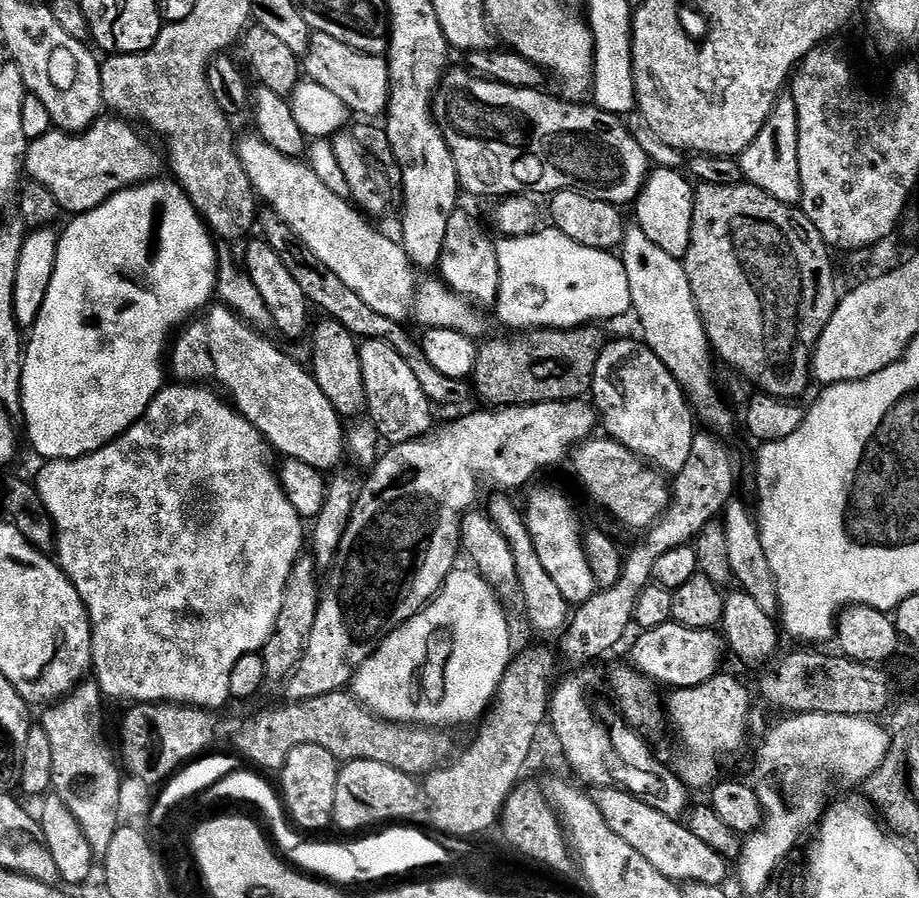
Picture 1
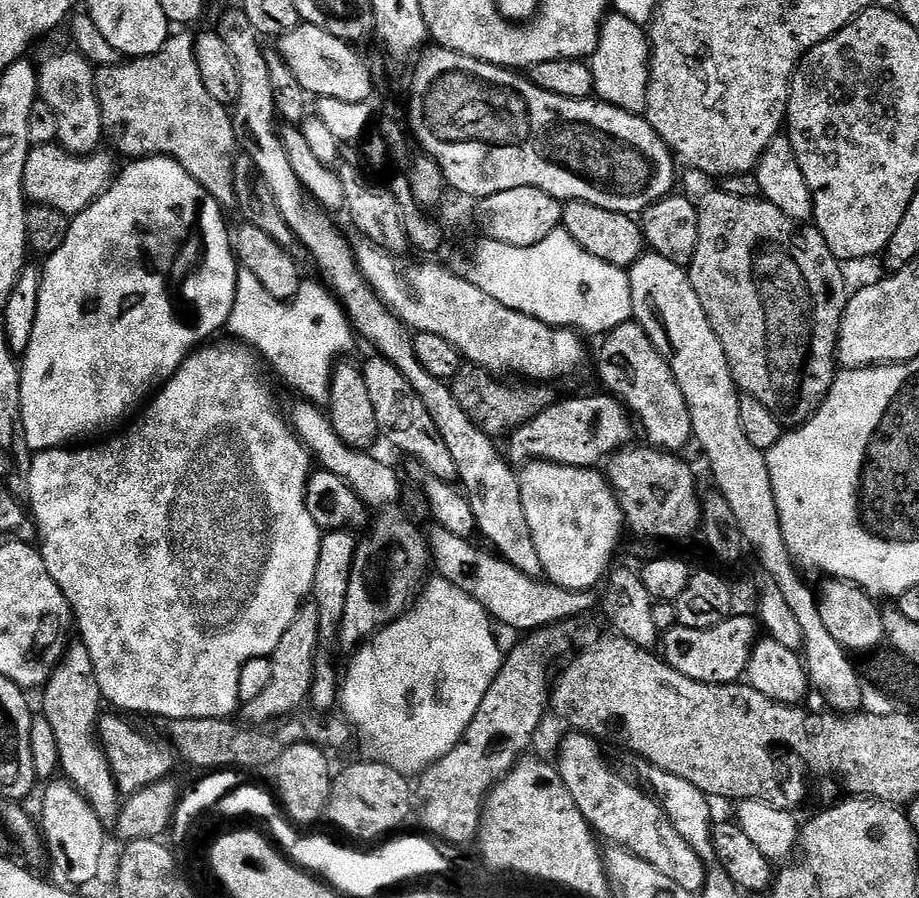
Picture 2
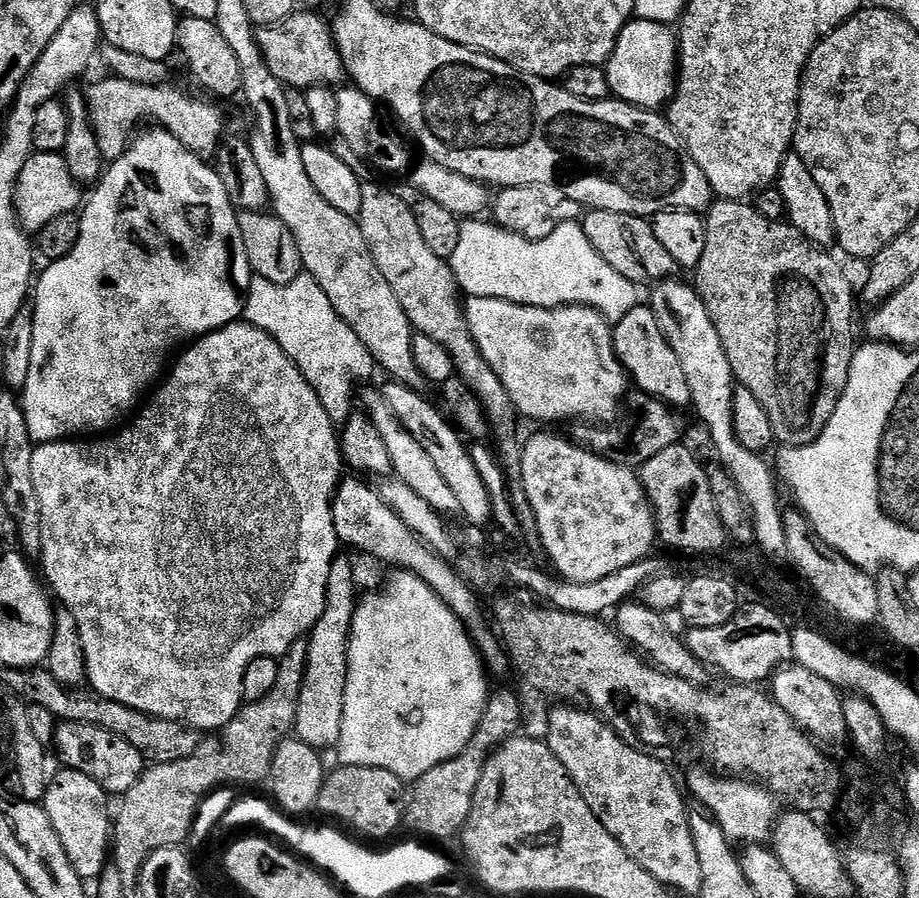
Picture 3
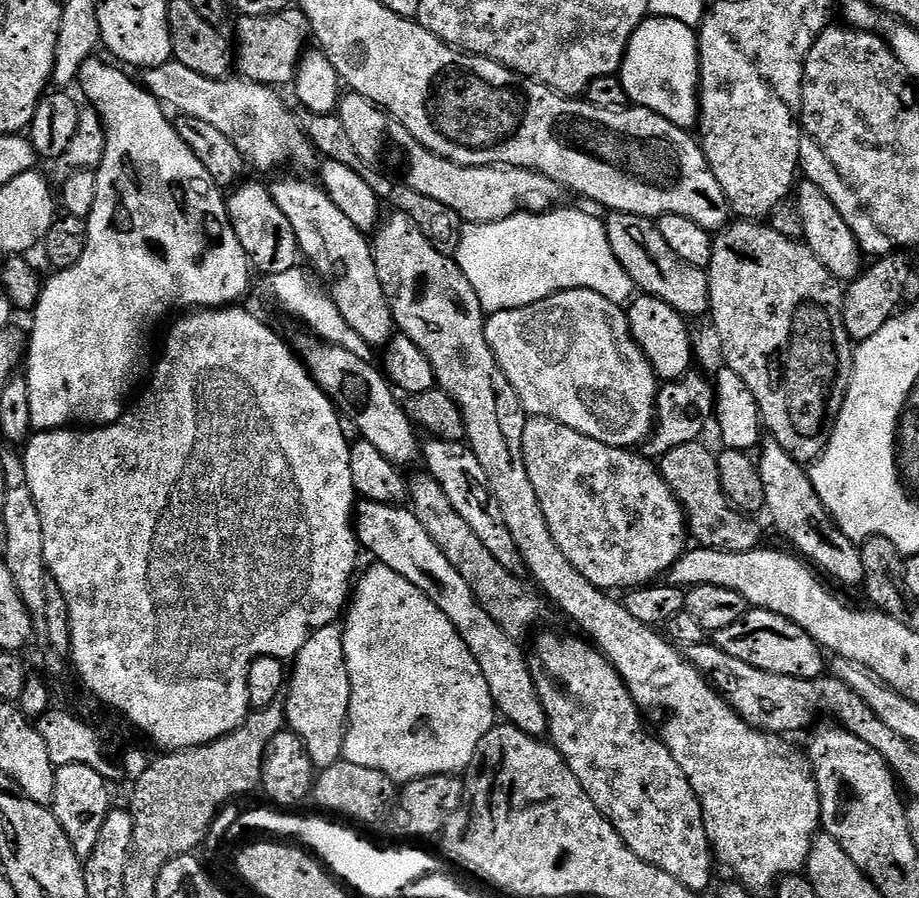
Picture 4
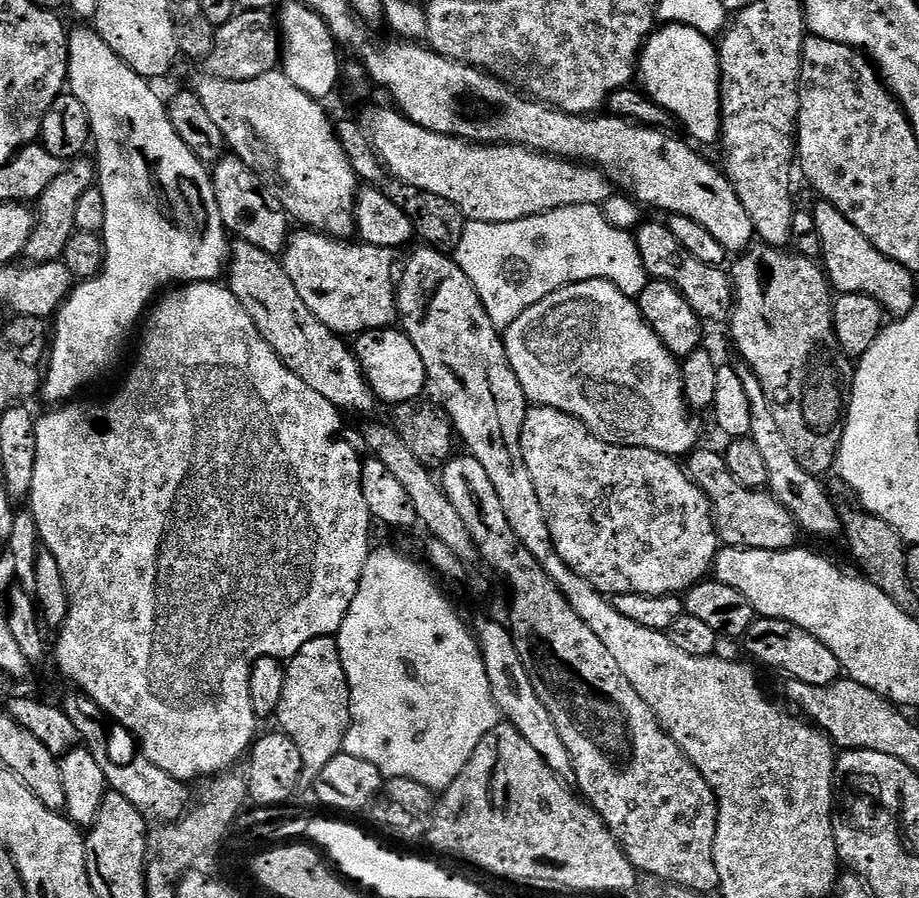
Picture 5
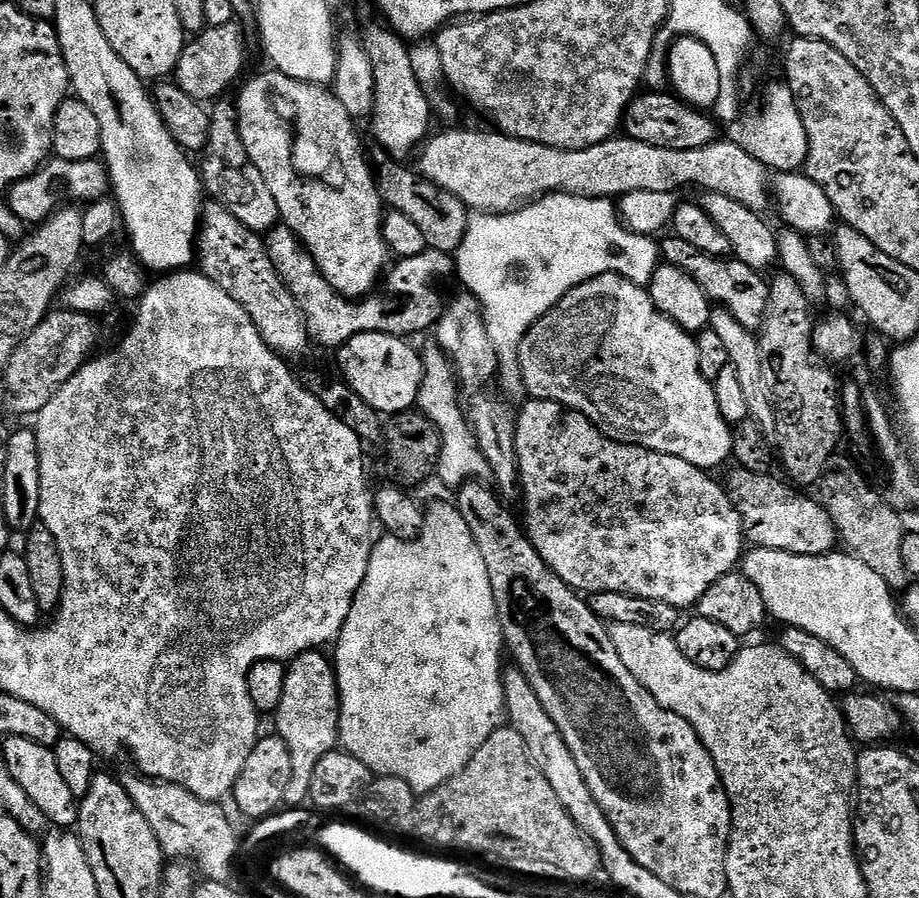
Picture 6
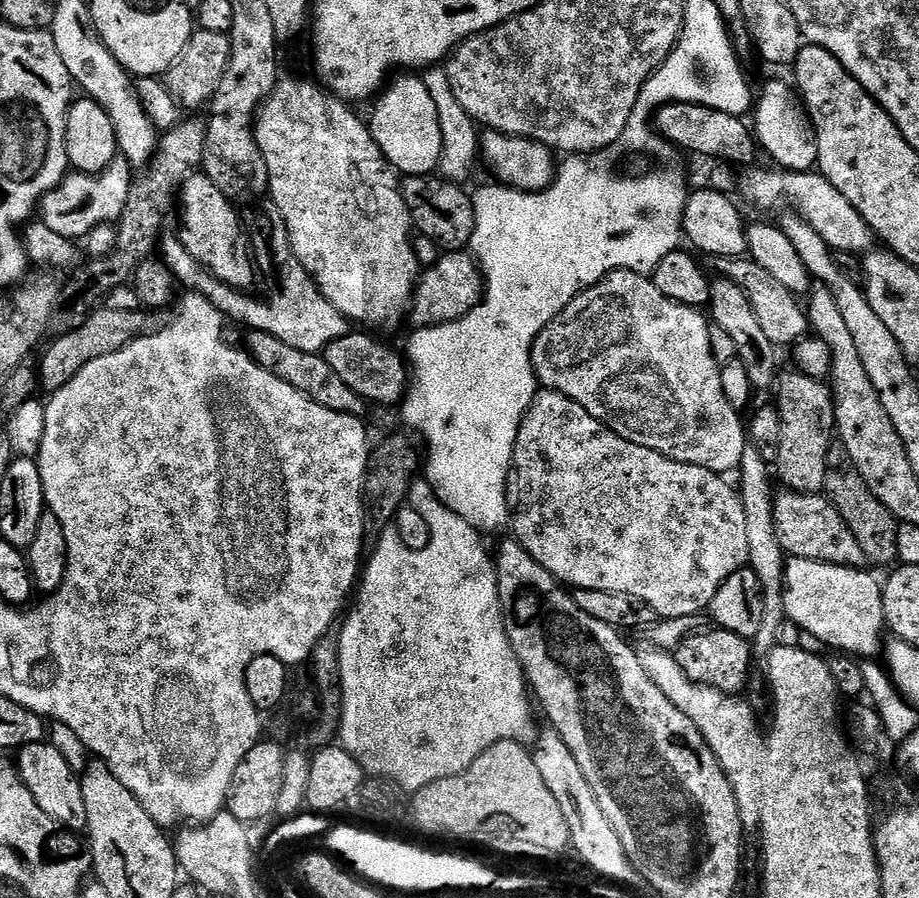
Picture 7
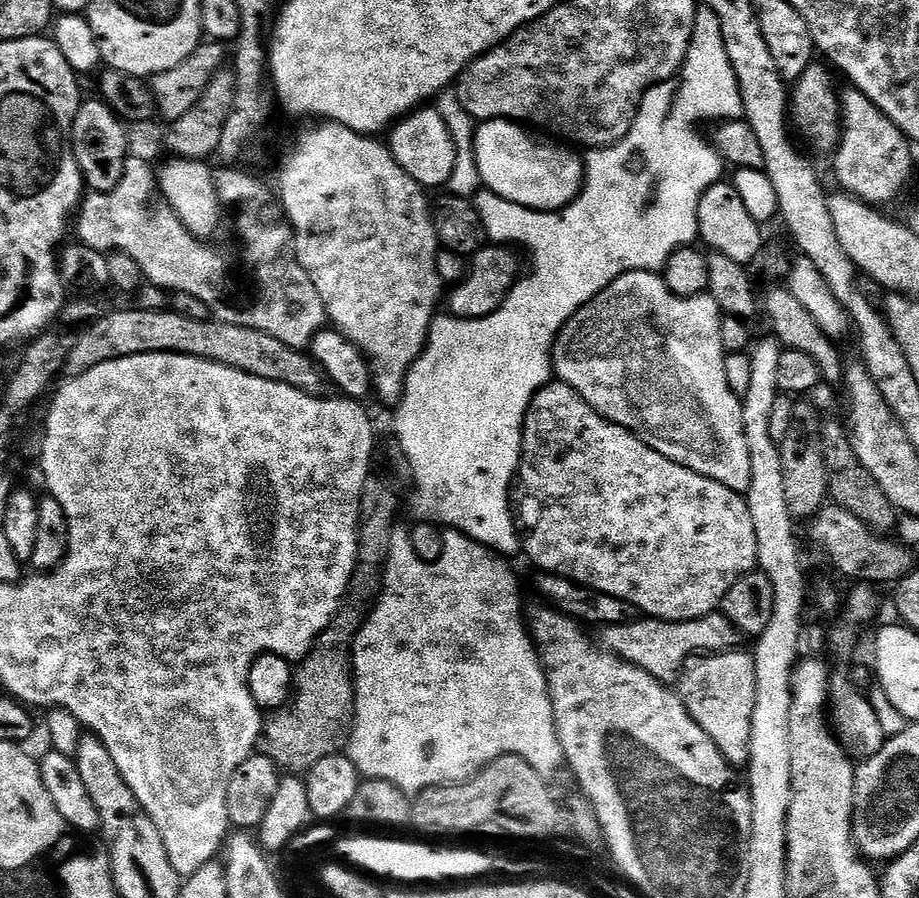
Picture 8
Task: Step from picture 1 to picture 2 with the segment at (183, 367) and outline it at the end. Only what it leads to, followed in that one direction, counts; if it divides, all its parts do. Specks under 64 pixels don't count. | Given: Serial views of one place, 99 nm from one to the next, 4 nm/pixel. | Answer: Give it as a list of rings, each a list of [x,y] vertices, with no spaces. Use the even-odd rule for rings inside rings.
[[[309,402],[300,405],[290,412],[290,423],[304,447],[312,453],[315,463],[323,471],[334,474],[354,490],[354,494],[364,505],[372,510],[383,510],[400,496],[400,476],[384,460],[372,456],[371,451],[351,448],[342,442],[342,438],[332,429],[332,417],[323,407]]]

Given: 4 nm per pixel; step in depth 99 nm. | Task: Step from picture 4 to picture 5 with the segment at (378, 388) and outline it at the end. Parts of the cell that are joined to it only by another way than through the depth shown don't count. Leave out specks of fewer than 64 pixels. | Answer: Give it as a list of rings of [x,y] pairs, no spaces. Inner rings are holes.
[[[236,240],[231,245],[226,265],[226,287],[232,291],[234,298],[242,302],[242,310],[250,314],[250,318],[258,326],[258,334],[282,358],[282,362],[314,394],[322,394],[326,402],[330,402],[341,410],[353,408],[356,412],[372,412],[378,406],[378,399],[368,385],[368,379],[360,365],[355,351],[346,345],[345,337],[337,336],[306,307],[306,302],[298,298],[298,290],[294,290],[294,282],[286,274],[283,263],[269,252],[250,246],[250,242]]]

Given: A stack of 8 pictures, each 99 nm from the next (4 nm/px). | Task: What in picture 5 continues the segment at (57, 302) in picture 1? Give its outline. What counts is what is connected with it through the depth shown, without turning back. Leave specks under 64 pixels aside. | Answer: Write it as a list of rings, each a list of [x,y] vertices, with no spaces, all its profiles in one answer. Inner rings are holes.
[[[84,26],[81,32],[68,32],[68,83],[70,95],[78,98],[82,106],[86,106],[88,121],[92,127],[92,140],[94,148],[96,144],[95,163],[98,165],[98,187],[102,194],[104,203],[104,226],[102,229],[102,239],[104,241],[104,266],[90,280],[77,283],[64,303],[60,305],[59,312],[54,317],[56,323],[56,333],[50,336],[50,355],[46,360],[46,379],[42,384],[42,397],[48,403],[48,406],[60,406],[65,402],[71,401],[87,384],[95,382],[99,376],[104,376],[112,368],[112,363],[120,356],[120,351],[124,348],[124,343],[128,340],[128,335],[132,331],[137,331],[142,317],[149,311],[150,305],[157,299],[158,294],[163,293],[169,286],[183,286],[186,284],[202,284],[205,282],[216,282],[225,275],[226,265],[230,255],[230,233],[222,222],[222,214],[218,210],[218,202],[214,198],[214,186],[209,169],[199,160],[178,138],[174,126],[170,126],[168,109],[165,101],[160,101],[160,96],[155,92],[153,85],[145,77],[138,75],[110,46],[91,27]]]

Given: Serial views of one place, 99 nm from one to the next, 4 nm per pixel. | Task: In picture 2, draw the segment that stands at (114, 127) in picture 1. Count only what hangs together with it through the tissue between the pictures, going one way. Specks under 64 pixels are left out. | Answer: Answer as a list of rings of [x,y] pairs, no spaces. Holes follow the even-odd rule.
[[[56,142],[37,144],[26,158],[24,195],[33,205],[45,204],[75,218],[104,193],[104,189],[112,183],[117,168],[118,164],[115,164],[104,150],[91,156],[75,156]]]

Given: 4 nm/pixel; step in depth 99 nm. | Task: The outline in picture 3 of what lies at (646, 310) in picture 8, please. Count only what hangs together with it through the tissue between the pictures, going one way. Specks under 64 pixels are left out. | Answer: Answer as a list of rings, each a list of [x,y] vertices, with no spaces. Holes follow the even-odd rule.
[[[477,296],[467,303],[462,311],[473,341],[523,419],[525,416],[528,420],[580,420],[576,422],[587,422],[592,426],[604,426],[617,419],[616,411],[619,408],[621,411],[626,396],[626,373],[612,349],[612,328],[600,312],[581,304],[539,308]]]

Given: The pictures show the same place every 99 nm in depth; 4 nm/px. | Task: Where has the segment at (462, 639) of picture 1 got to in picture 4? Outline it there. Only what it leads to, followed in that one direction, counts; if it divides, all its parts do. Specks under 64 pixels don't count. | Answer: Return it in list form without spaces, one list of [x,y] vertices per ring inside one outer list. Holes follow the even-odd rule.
[[[373,563],[371,567],[355,585],[346,612],[348,624],[343,625],[344,653],[352,691],[343,759],[354,762],[354,766],[370,766],[370,770],[386,774],[400,786],[427,776],[467,773],[478,742],[498,723],[490,686],[486,686],[486,678],[482,678],[474,654],[466,650],[466,642],[462,642],[450,618],[446,618],[418,586],[406,582],[402,574],[394,574],[385,564]]]

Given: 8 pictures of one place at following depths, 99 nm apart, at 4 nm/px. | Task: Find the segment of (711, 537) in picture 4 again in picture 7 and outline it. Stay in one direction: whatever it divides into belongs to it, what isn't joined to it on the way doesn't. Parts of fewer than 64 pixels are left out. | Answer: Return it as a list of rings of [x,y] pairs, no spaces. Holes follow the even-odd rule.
[[[780,490],[775,493],[772,505],[774,506],[776,537],[782,546],[782,550],[789,557],[797,560],[813,560],[834,566],[846,566],[847,568],[864,568],[869,563],[862,546],[858,546],[858,538],[854,538],[850,526],[846,526],[842,514],[832,505],[827,496],[823,494],[806,496],[803,492]]]

